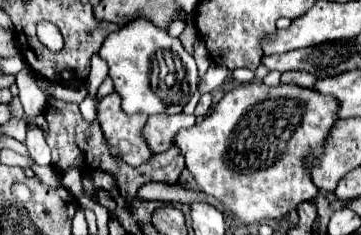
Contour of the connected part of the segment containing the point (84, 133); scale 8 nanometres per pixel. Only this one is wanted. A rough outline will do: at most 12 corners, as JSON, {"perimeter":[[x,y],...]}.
{"perimeter":[[49,100],[45,140],[59,174],[77,168],[111,200],[147,182],[179,182],[175,146],[141,166],[109,156],[99,124],[77,104]]}

